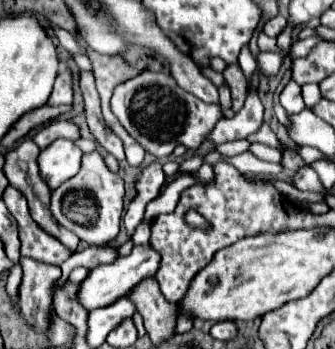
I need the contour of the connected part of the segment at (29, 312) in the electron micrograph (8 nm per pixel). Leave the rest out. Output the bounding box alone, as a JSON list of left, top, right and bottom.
[20,258,60,330]

